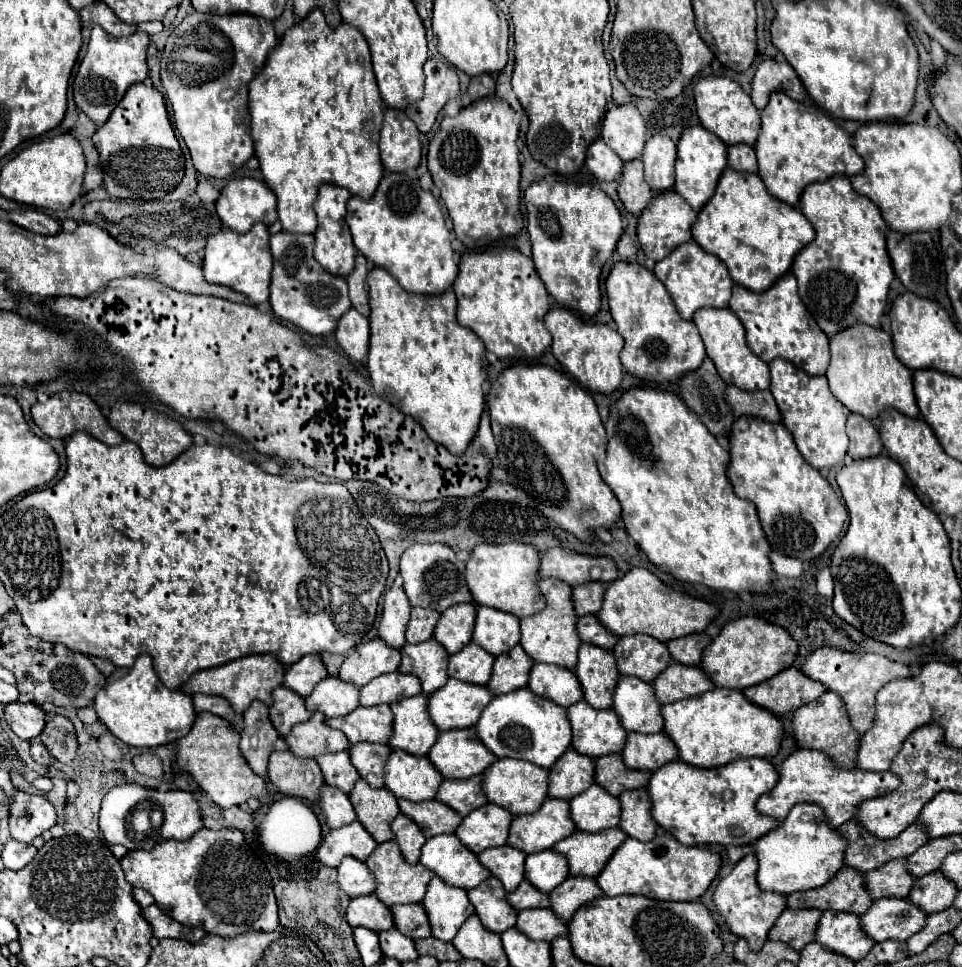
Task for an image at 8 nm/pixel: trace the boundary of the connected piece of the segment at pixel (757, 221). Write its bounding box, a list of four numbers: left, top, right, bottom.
[692,168,814,292]

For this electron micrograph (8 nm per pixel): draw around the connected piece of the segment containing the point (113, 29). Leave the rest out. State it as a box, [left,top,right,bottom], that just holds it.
[80,2,136,36]

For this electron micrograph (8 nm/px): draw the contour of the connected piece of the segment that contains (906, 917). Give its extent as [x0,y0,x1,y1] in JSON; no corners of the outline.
[860,898,926,942]

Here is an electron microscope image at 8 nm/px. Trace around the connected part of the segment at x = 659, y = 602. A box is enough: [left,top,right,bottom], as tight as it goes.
[596,568,718,642]

